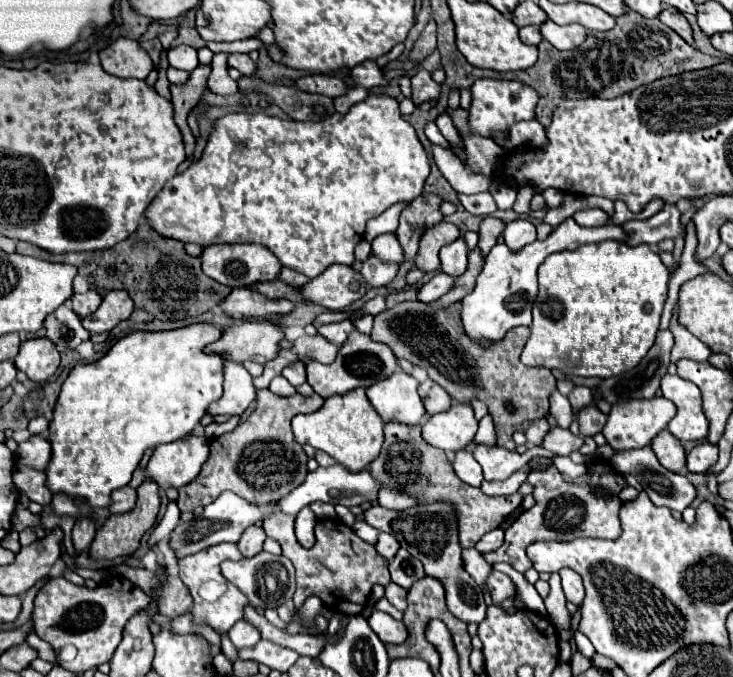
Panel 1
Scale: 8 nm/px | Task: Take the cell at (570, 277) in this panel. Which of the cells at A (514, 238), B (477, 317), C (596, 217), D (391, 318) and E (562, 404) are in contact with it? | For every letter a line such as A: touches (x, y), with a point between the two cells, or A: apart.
A: apart
B: touches (554, 253)
C: apart
D: touches (537, 366)
E: apart

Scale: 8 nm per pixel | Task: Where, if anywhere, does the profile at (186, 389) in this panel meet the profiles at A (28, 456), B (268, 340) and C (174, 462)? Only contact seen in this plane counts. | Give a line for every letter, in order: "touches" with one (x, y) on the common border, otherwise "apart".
A: touches (50, 452)
B: touches (214, 353)
C: touches (170, 441)

